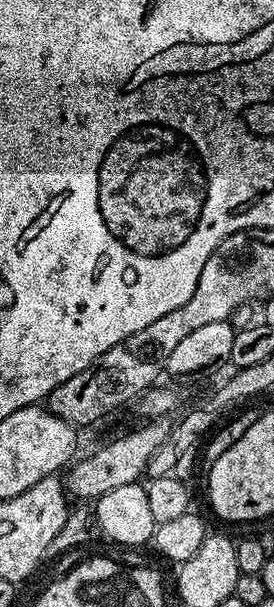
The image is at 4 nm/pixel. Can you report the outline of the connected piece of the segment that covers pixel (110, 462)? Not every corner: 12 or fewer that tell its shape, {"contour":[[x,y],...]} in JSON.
{"contour":[[167,416],[86,454],[67,492],[92,503],[137,484],[166,443]]}

